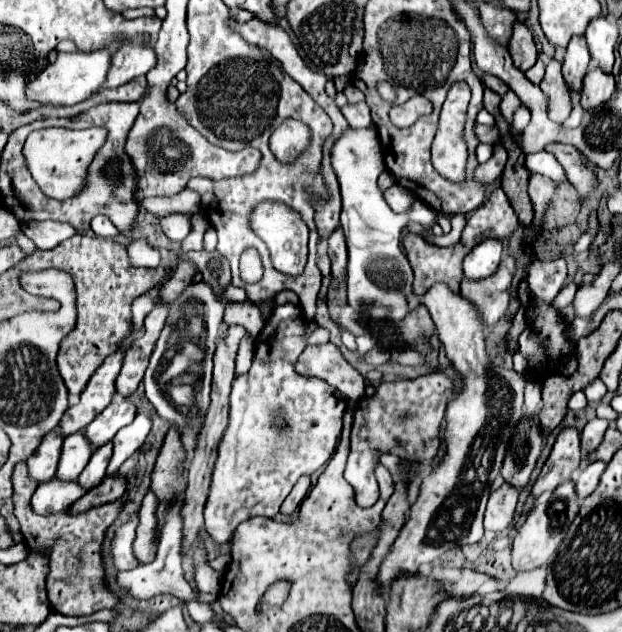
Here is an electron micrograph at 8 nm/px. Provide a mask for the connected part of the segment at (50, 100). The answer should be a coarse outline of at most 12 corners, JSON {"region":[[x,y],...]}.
{"region":[[59,52],[27,82],[41,106],[73,106],[101,88],[111,54]]}

